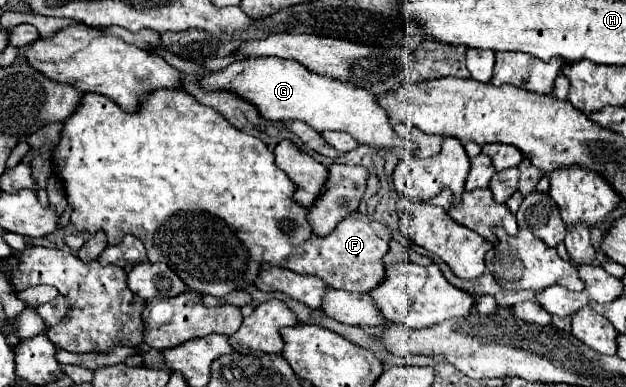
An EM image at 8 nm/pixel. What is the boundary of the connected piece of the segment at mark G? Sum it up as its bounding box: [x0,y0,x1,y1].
[202,58,412,152]

